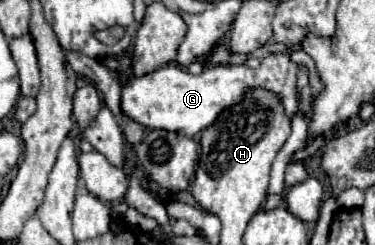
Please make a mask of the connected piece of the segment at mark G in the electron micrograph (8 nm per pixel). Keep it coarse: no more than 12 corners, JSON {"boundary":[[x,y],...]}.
{"boundary":[[288,55],[258,69],[170,63],[124,81],[120,107],[148,129],[194,137],[248,89],[298,111]]}

